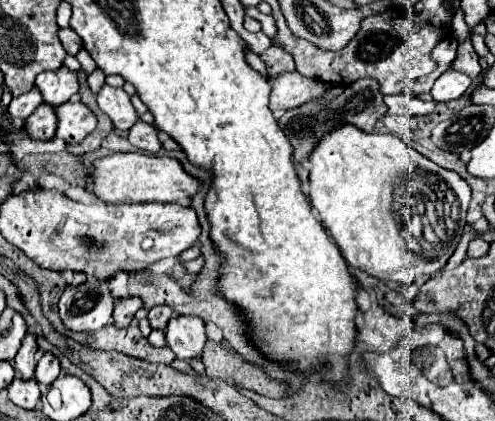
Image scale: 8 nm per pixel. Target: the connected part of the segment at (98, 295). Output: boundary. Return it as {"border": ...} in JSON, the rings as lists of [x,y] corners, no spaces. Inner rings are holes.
{"border":[[[88,277],[80,287],[68,287],[58,301],[58,315],[70,331],[98,331],[112,321],[112,295],[108,281]]]}

